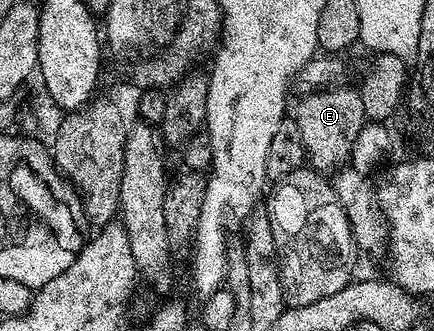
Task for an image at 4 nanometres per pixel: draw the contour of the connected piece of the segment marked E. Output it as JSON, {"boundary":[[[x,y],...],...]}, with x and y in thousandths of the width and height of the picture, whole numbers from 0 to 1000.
{"boundary":[[[763,260],[696,290],[689,326],[675,335],[680,372],[694,390],[694,426],[703,426],[707,492],[737,523],[772,523],[806,483],[825,405],[848,369],[825,272],[795,260]]]}

